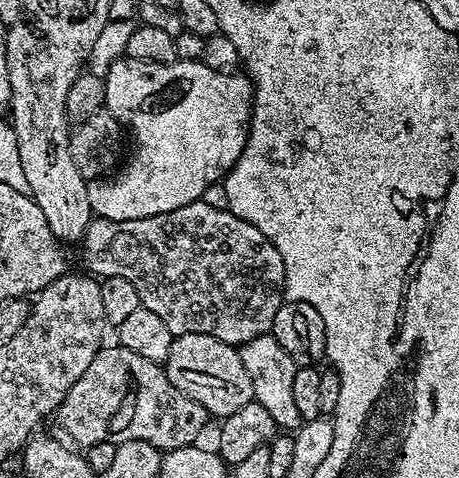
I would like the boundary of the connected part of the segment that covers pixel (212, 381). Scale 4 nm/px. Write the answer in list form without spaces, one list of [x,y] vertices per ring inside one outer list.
[[[177,334],[173,337],[170,356],[166,363],[170,384],[178,392],[186,392],[190,400],[198,400],[209,415],[223,420],[229,418],[242,404],[253,402],[250,372],[242,364],[240,351],[209,334]]]

